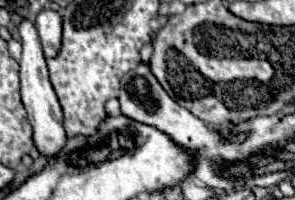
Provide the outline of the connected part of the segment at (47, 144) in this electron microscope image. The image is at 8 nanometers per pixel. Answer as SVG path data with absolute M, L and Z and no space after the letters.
M23 19L19 25L19 35L21 35L21 43L23 43L23 57L19 61L21 65L21 101L27 109L29 121L33 125L33 141L39 149L39 153L43 153L47 159L53 159L65 145L67 135L63 129L63 113L61 113L61 105L57 101L57 95L51 87L49 81L49 73L47 73L47 63L45 63L45 55L41 49L41 41L37 35L37 29L33 27L31 21Z

